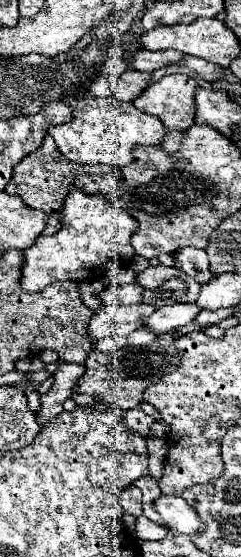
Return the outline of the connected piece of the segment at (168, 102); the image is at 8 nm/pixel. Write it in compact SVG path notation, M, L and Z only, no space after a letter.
M167 75L167 77L161 77L159 81L151 83L141 93L141 97L137 97L133 101L133 105L139 111L157 115L163 121L163 125L167 129L167 137L161 143L163 151L169 151L169 153L177 151L181 147L183 133L187 131L187 127L191 127L195 123L195 91L197 91L197 81L193 77L189 77L189 75Z

